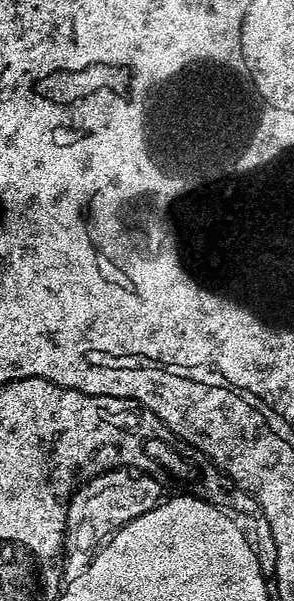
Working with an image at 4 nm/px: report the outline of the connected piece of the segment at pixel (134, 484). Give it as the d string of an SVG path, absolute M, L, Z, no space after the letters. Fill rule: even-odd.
M114 468L110 472L105 472L96 478L85 481L75 491L70 498L70 506L66 509L66 547L64 549L62 575L67 581L75 580L87 568L90 561L94 559L94 553L115 532L119 532L128 522L140 518L140 514L148 514L148 510L152 510L157 504L162 503L164 493L162 493L162 484L158 479L157 475L139 472L136 468Z

